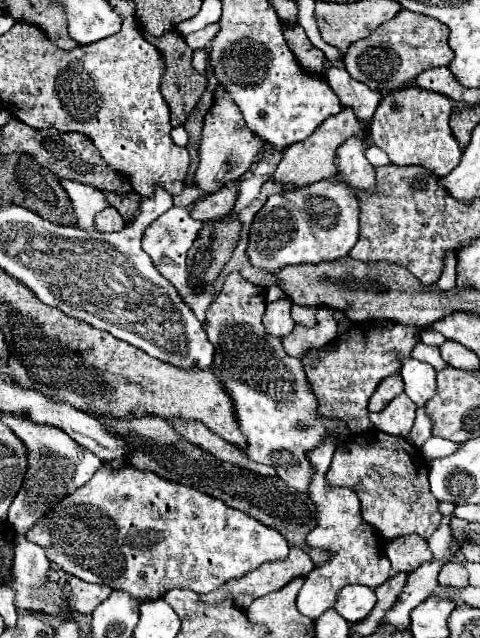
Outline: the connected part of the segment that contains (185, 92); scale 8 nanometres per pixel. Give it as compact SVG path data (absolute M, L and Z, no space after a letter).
M169 32L169 34L163 34L161 38L151 38L147 34L143 34L153 46L157 46L157 50L163 52L165 56L165 62L167 62L167 72L161 80L161 94L165 98L165 102L169 104L169 110L171 110L171 126L177 128L181 126L187 116L193 112L193 108L197 106L199 98L203 96L205 92L205 86L207 86L207 78L201 76L197 70L193 70L191 66L191 56L193 56L193 50L189 50L189 46L185 44L183 36L179 32Z

